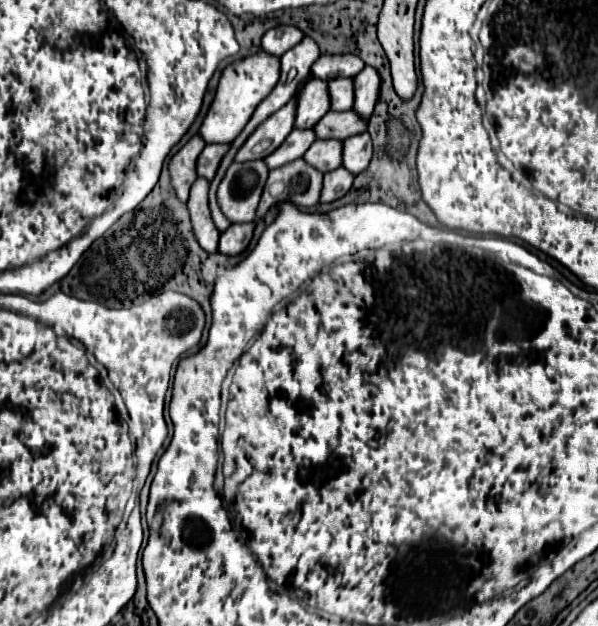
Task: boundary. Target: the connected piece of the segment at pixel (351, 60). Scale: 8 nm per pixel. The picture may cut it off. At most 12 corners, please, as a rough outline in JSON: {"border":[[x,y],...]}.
{"border":[[322,55],[312,75],[330,81],[356,77],[364,63],[356,55]]}

